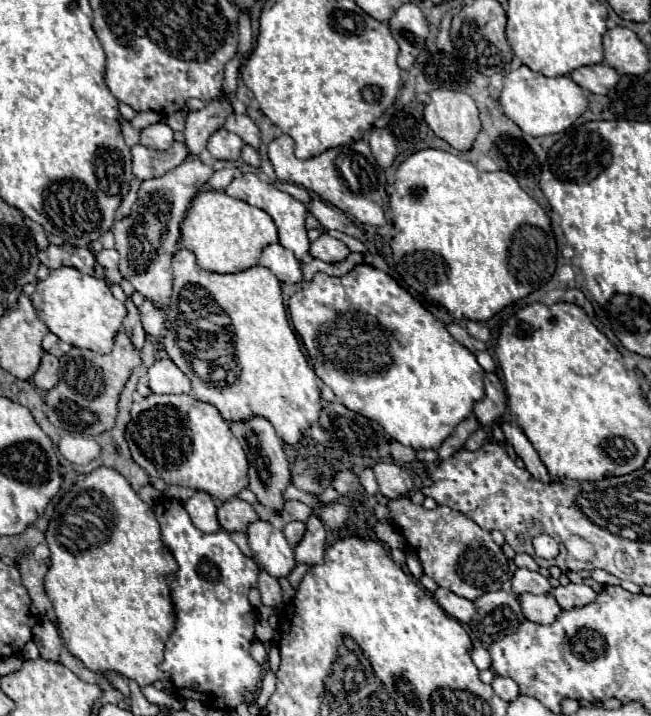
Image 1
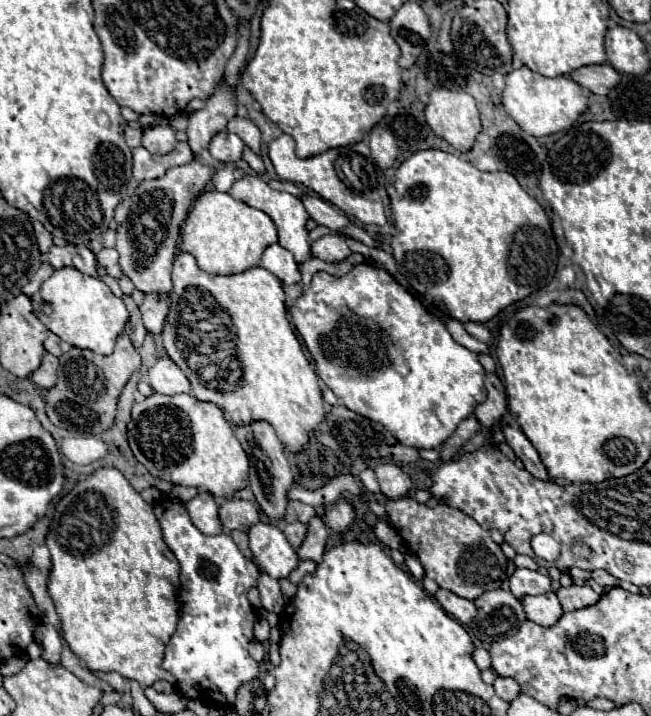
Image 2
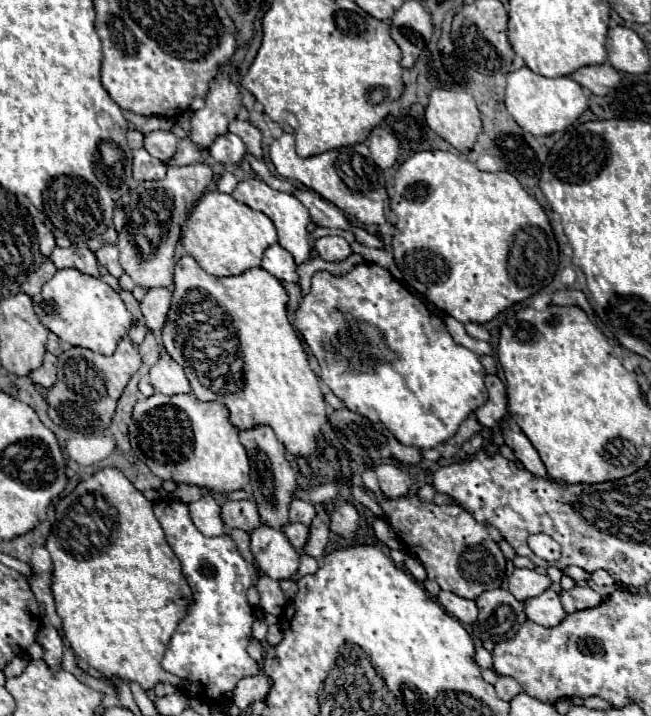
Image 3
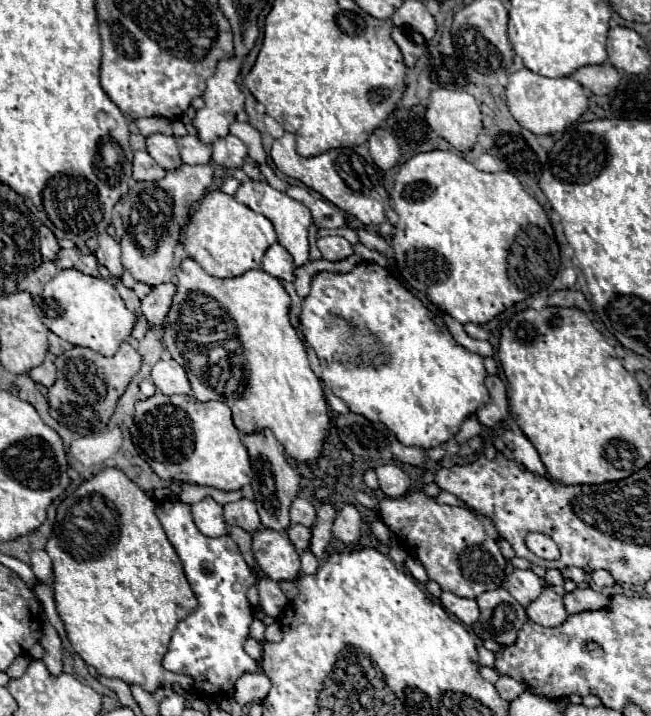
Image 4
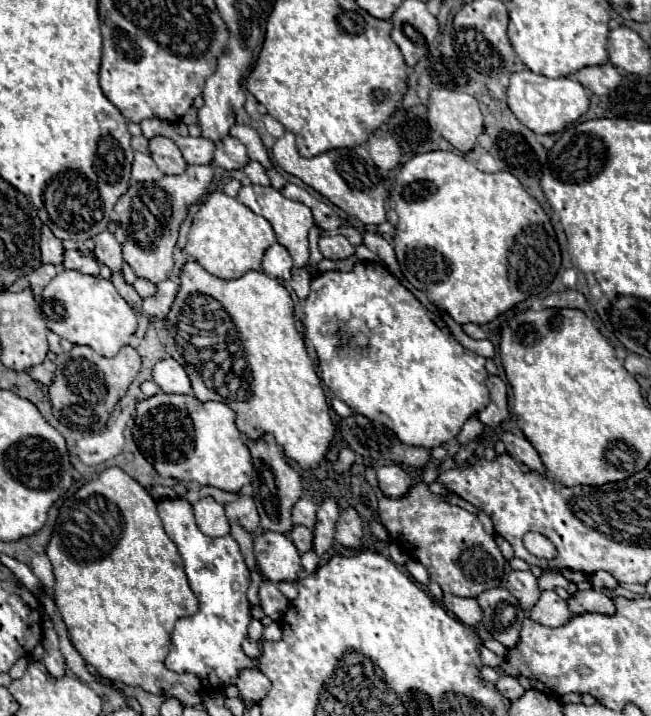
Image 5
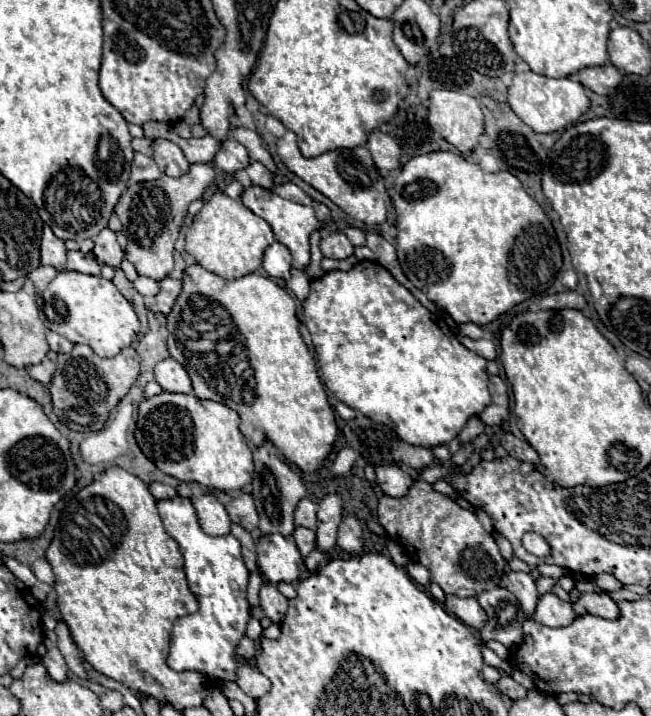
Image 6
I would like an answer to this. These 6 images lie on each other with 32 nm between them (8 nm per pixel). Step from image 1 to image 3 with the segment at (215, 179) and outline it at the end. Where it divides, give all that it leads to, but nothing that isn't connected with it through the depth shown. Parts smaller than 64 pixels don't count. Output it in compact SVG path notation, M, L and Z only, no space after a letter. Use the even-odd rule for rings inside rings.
M224 170L224 172L222 172L222 176L218 178L218 190L220 190L220 192L232 194L232 192L234 192L234 188L236 188L236 184L238 184L238 180L234 178L234 174L232 174L230 170Z

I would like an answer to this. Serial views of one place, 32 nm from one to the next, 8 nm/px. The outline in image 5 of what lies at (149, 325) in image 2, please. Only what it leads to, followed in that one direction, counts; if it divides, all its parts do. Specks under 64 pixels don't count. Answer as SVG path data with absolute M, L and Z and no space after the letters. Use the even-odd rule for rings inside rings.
M164 280L158 284L158 292L144 300L144 312L150 318L166 318L170 312L170 306L180 290L180 284L176 280Z

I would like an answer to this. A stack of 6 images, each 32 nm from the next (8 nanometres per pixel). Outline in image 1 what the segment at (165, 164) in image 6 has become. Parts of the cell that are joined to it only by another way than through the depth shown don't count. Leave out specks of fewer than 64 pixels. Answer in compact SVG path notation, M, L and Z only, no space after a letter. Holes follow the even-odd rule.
M162 122L144 128L140 134L142 134L142 138L140 138L142 146L146 146L150 150L164 152L164 150L168 150L174 144L174 132L172 132L172 128L168 124L162 124Z

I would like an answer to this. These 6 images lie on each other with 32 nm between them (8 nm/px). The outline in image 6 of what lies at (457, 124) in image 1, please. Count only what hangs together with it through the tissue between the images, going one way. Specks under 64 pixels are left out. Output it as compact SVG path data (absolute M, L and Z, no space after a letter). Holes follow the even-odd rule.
M437 88L430 92L428 124L434 132L442 134L442 138L456 146L462 154L470 154L478 146L478 138L484 132L484 114L476 98L460 94L456 89Z

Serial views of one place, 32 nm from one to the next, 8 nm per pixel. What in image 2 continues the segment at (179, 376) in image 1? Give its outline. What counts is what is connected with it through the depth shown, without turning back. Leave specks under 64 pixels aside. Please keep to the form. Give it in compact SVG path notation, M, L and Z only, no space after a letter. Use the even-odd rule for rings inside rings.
M162 356L150 370L148 370L148 382L158 394L182 394L190 392L190 382L186 374L170 360L168 356Z

